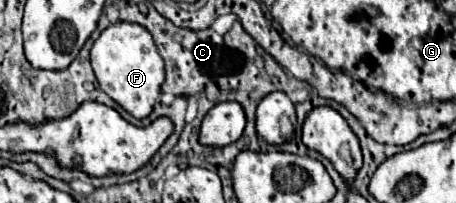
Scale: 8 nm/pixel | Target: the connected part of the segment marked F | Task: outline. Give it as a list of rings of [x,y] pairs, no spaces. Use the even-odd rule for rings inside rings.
[[[120,21],[104,29],[102,35],[94,41],[90,61],[100,89],[124,111],[136,119],[144,119],[152,113],[164,83],[164,61],[152,41],[152,35],[142,29],[142,25]]]

